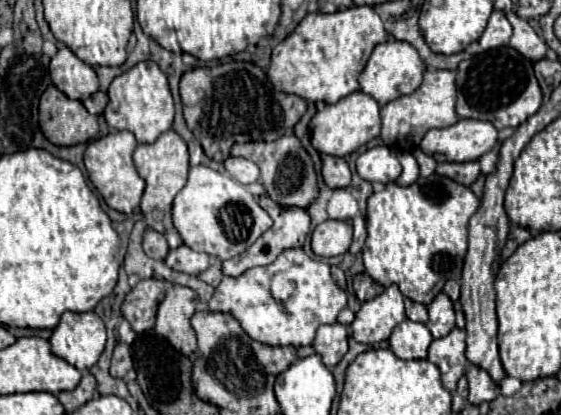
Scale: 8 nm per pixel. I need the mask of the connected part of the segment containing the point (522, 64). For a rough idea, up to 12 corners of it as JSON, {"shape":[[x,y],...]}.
{"shape":[[510,46],[460,62],[458,116],[518,128],[542,104]]}

